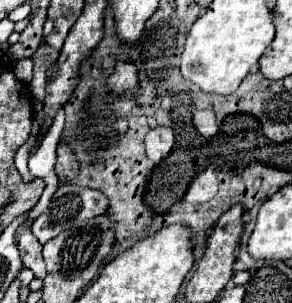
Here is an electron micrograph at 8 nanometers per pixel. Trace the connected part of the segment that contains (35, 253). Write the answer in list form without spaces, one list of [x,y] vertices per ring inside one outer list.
[[[24,232],[18,240],[18,248],[20,248],[20,256],[26,268],[30,268],[34,272],[36,278],[46,278],[46,266],[42,260],[42,244],[32,236],[32,232]]]

